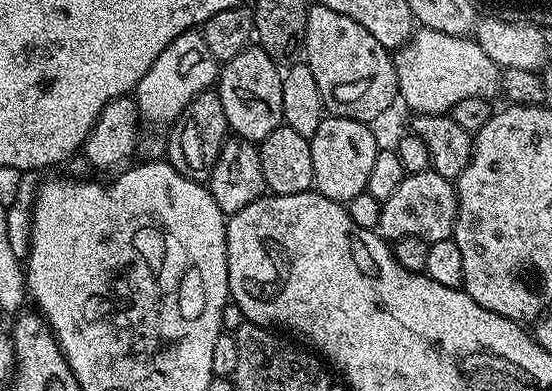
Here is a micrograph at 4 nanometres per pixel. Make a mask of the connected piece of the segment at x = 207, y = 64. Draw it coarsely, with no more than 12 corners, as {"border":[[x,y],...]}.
{"border":[[186,30],[135,91],[142,123],[168,128],[219,77]]}

